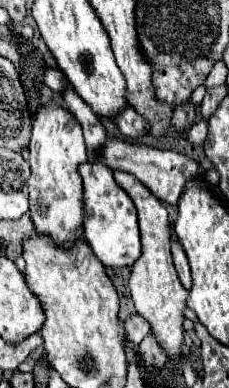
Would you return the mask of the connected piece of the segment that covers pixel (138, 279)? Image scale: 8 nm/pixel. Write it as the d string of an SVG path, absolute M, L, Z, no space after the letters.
M116 170L114 178L128 192L128 196L132 198L132 202L134 202L134 206L138 210L138 224L140 224L140 238L142 238L142 256L132 266L132 276L130 276L132 300L136 304L138 314L144 316L150 322L152 334L160 340L162 348L168 352L168 356L172 360L176 360L180 356L180 346L182 346L182 340L184 340L182 310L186 308L188 292L180 284L176 268L172 264L168 212L162 206L162 202L142 182L138 182L132 174Z

